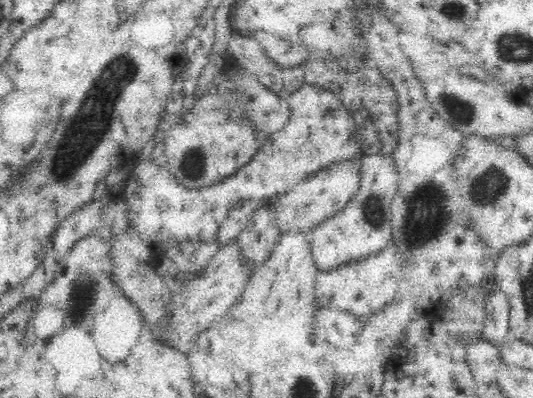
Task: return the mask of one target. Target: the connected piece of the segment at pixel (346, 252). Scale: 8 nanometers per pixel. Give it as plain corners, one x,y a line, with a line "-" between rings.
389,152
360,157
360,189
356,197
310,231
312,255
320,271
331,270
384,251
393,242
392,203
398,194
399,173

